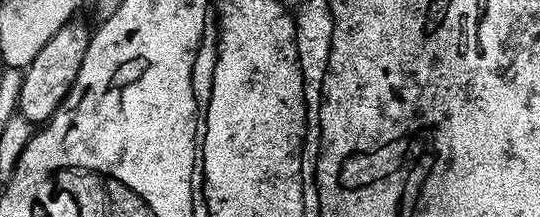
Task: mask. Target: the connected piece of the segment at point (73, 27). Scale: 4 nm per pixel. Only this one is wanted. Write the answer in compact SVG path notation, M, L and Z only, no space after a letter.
M69 21L60 30L53 32L45 48L41 48L41 52L37 52L37 56L33 56L33 60L23 70L17 114L23 118L24 122L28 124L48 122L65 100L67 93L73 88L93 33L92 27L89 28L79 21Z

